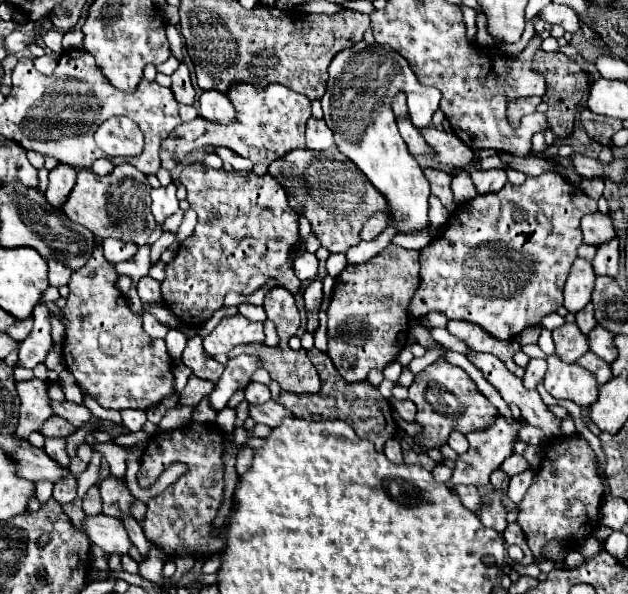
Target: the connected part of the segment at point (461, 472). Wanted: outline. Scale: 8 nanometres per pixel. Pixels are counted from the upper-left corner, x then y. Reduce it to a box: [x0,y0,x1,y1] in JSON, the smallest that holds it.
[449,415,523,487]

